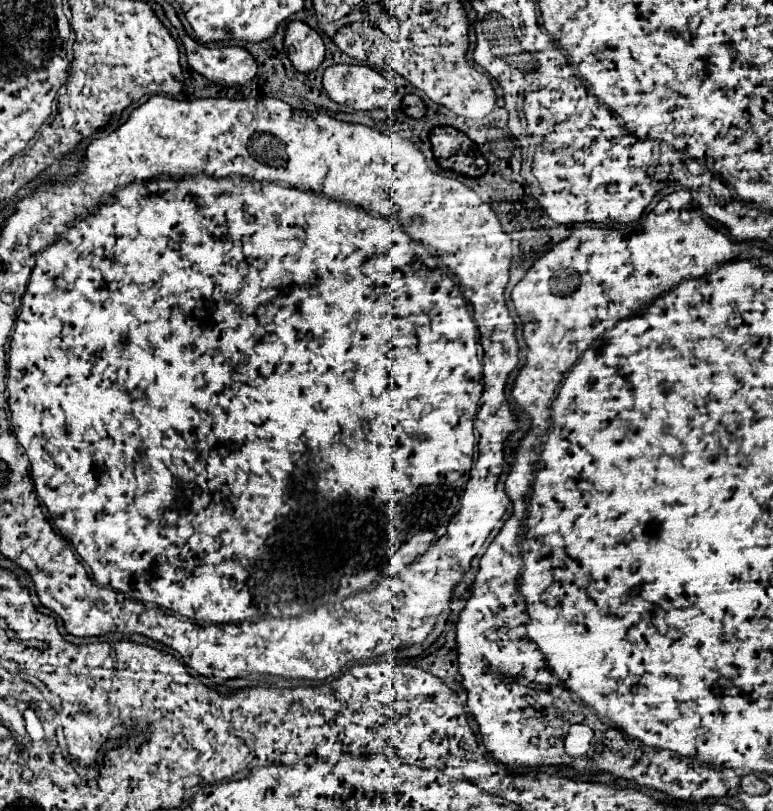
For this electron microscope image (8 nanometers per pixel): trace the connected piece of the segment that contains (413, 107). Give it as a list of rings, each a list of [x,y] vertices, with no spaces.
[[[406,94],[406,96],[402,98],[402,110],[404,110],[408,116],[412,116],[412,118],[422,118],[424,112],[426,112],[426,106],[424,106],[424,102],[422,102],[420,96],[416,96],[416,94]]]

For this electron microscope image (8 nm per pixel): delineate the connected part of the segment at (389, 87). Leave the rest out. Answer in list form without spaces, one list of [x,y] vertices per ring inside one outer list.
[[[334,64],[326,68],[322,84],[334,102],[354,110],[384,108],[396,94],[392,82],[364,64]]]

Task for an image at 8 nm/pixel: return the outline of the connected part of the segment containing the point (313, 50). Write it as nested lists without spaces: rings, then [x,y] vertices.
[[[292,20],[286,28],[284,48],[298,72],[312,72],[324,60],[324,42],[308,24]]]

